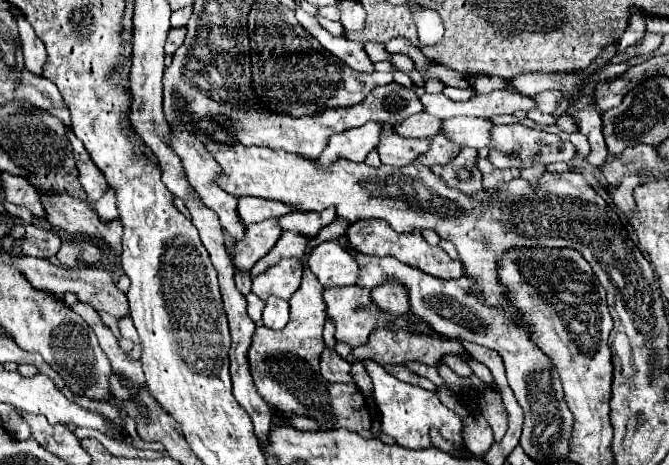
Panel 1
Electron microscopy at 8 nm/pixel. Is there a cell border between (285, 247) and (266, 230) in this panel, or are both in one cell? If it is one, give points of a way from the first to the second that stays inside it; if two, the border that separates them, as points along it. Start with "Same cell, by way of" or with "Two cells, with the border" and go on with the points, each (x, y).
Two cells, with the border (250, 271), (253, 265), (259, 259), (265, 257), (275, 246), (282, 232)

